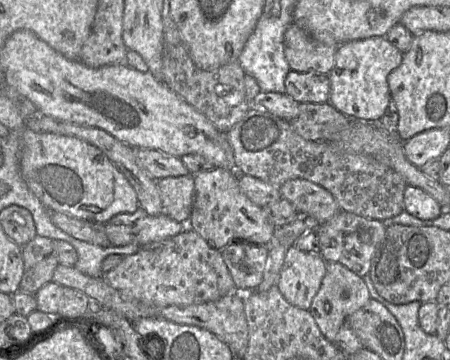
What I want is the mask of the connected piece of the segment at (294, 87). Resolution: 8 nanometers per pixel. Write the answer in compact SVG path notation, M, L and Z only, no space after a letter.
M290 70L285 79L285 88L285 94L298 103L328 103L330 97L328 74Z

